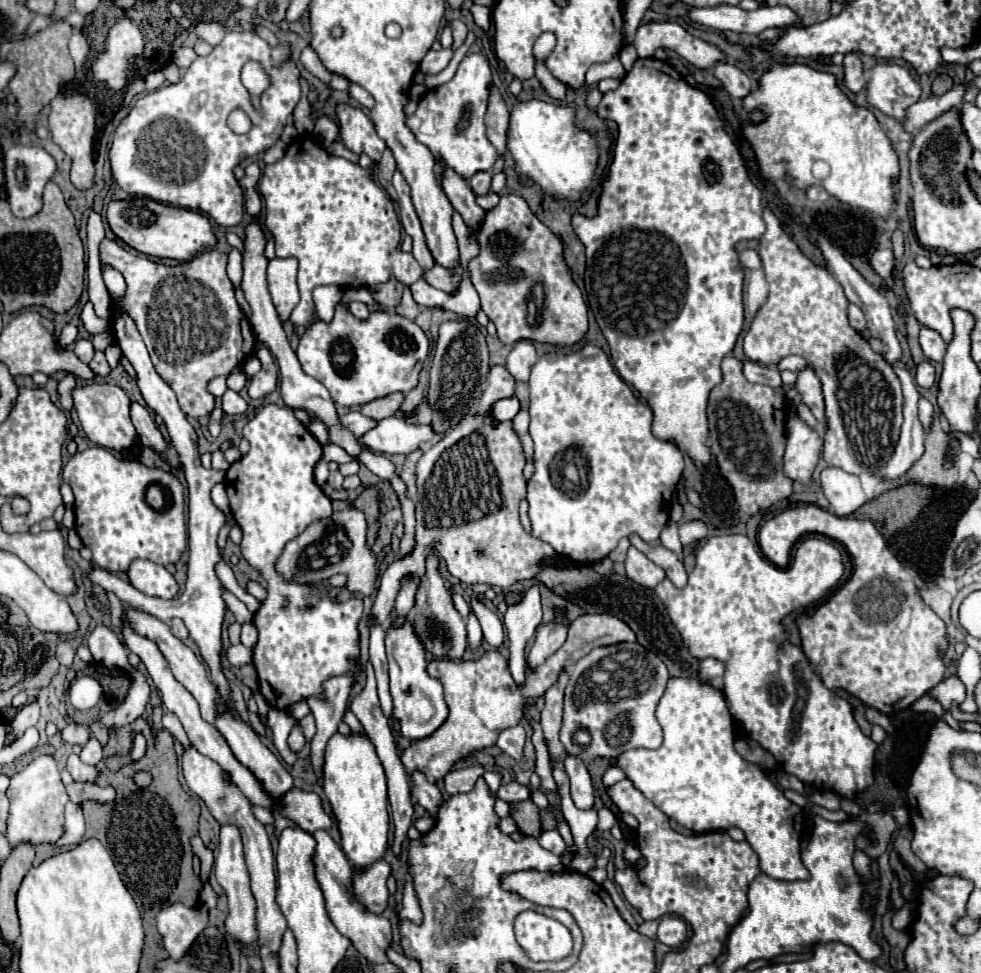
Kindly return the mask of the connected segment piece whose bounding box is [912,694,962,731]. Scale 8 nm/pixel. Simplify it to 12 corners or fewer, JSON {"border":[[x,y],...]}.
{"border":[[923,695],[912,705],[914,712],[930,712],[962,731],[942,705]]}

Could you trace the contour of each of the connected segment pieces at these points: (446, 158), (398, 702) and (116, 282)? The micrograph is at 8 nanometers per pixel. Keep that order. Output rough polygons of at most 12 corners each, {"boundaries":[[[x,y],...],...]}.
{"boundaries":[[[470,53],[426,91],[406,125],[438,179],[490,171],[484,127],[492,73]],[[408,623],[386,631],[400,735],[420,741],[448,717],[442,683]],[[110,265],[102,267],[112,301],[124,295],[122,275]]]}

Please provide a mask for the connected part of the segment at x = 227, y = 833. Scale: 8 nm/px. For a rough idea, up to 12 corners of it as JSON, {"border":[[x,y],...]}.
{"border":[[220,825],[214,875],[228,897],[226,931],[256,941],[256,901],[240,831]]}

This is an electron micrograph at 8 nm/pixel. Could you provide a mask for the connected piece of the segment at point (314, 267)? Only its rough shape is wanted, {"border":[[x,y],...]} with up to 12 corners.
{"border":[[298,135],[256,185],[276,257],[314,287],[372,289],[400,229],[366,169]]}

